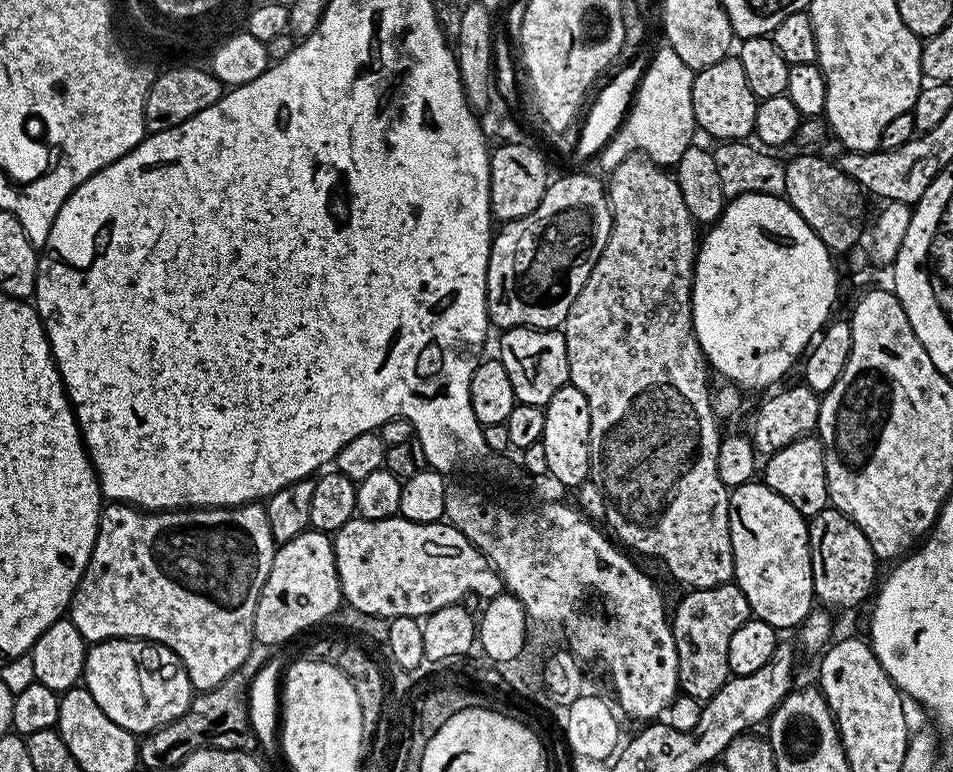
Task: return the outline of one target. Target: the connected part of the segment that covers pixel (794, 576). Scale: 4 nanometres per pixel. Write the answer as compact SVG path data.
M751 480L729 493L728 525L735 583L746 594L753 615L780 632L803 624L816 602L807 521L763 481Z

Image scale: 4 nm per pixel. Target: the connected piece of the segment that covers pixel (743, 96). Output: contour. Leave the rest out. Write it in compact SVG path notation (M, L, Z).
M739 55L723 56L714 66L699 69L692 77L692 101L697 129L713 136L713 141L748 140L756 131L754 118L758 101L750 90L750 82L746 82Z

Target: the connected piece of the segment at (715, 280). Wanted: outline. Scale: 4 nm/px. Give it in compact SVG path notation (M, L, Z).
M746 194L729 199L724 206L720 219L703 233L696 253L696 268L692 272L692 321L694 334L698 338L700 348L704 351L704 358L708 361L711 371L725 376L729 385L743 390L745 393L756 392L759 388L771 389L779 385L784 375L792 368L792 363L799 361L805 355L806 349L817 339L818 333L829 323L833 315L832 303L836 300L836 268L832 265L833 253L821 242L818 234L810 230L808 223L794 210L787 199L766 194Z

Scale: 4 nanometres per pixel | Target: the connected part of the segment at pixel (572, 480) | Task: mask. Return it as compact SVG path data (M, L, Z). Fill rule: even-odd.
M569 382L552 395L550 402L544 408L544 417L546 426L542 442L546 446L548 476L572 490L579 489L590 476L588 462L590 402L586 402L586 394L582 394L582 390L578 390Z

